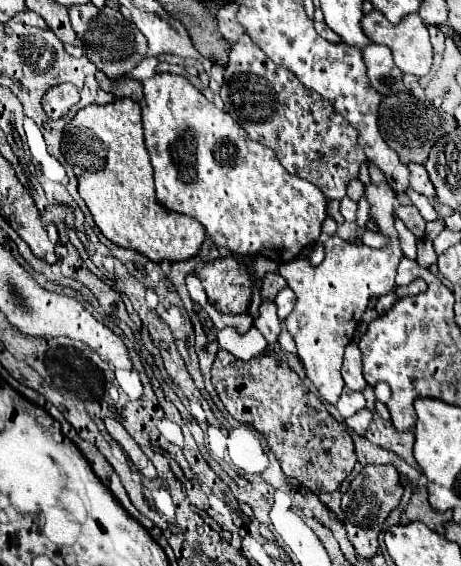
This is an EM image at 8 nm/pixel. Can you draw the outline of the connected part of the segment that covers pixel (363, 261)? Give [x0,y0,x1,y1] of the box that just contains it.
[281,184,403,404]

